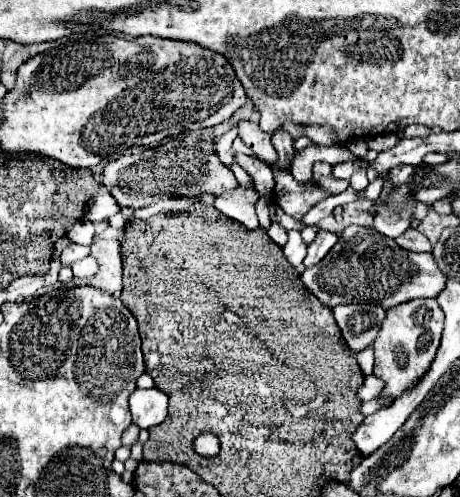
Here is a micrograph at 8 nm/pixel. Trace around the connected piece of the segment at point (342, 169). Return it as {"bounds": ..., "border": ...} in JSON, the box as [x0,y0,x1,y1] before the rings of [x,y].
{"bounds":[332,162,362,180],"border":[[[344,162],[344,164],[336,164],[332,168],[334,172],[334,178],[346,178],[350,180],[350,176],[354,174],[354,170],[358,170],[362,166],[362,162]]]}

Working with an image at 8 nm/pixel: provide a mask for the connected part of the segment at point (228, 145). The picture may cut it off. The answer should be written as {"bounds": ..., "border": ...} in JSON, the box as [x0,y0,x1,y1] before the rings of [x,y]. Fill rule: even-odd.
{"bounds":[214,132,234,164],"border":[[[226,132],[222,134],[220,138],[216,138],[216,144],[214,144],[214,152],[218,154],[218,158],[224,162],[224,164],[232,164],[234,162],[234,150],[232,150],[232,140],[234,140],[234,132]]]}

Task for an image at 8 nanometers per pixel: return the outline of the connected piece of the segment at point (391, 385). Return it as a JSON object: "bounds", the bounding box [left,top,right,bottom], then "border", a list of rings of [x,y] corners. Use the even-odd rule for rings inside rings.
{"bounds":[374,298,444,398],"border":[[[416,298],[398,304],[386,312],[384,324],[374,340],[376,364],[374,374],[386,382],[382,396],[398,398],[408,386],[418,382],[432,364],[432,358],[440,346],[440,336],[444,330],[444,312],[434,298]]]}

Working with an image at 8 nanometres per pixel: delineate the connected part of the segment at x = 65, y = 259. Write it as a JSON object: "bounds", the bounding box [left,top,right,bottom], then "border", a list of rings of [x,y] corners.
{"bounds":[60,244,90,266],"border":[[[70,244],[68,248],[64,248],[64,252],[60,254],[60,260],[64,266],[70,266],[76,260],[82,260],[84,256],[90,254],[90,246],[82,246],[82,244]]]}

